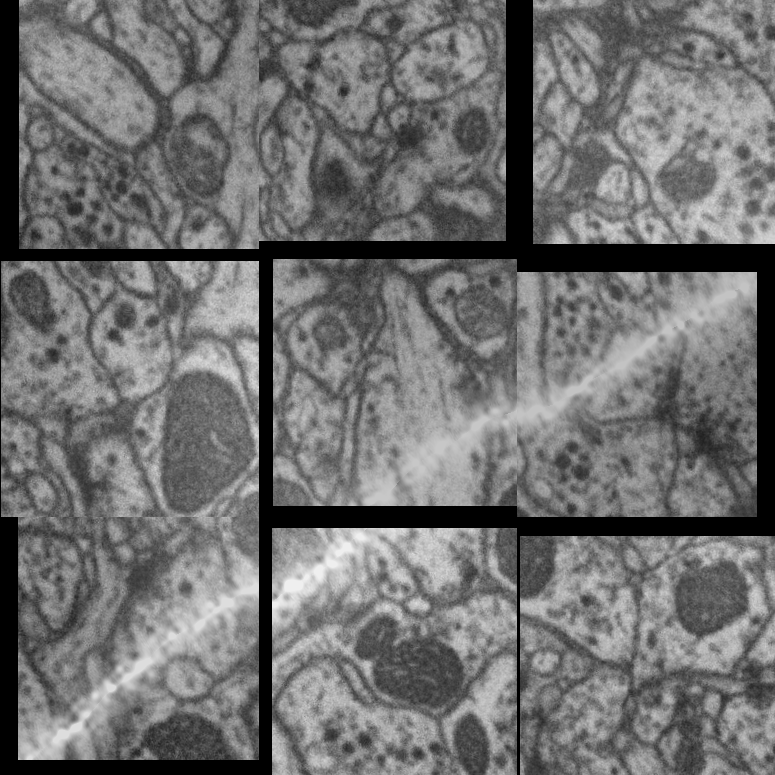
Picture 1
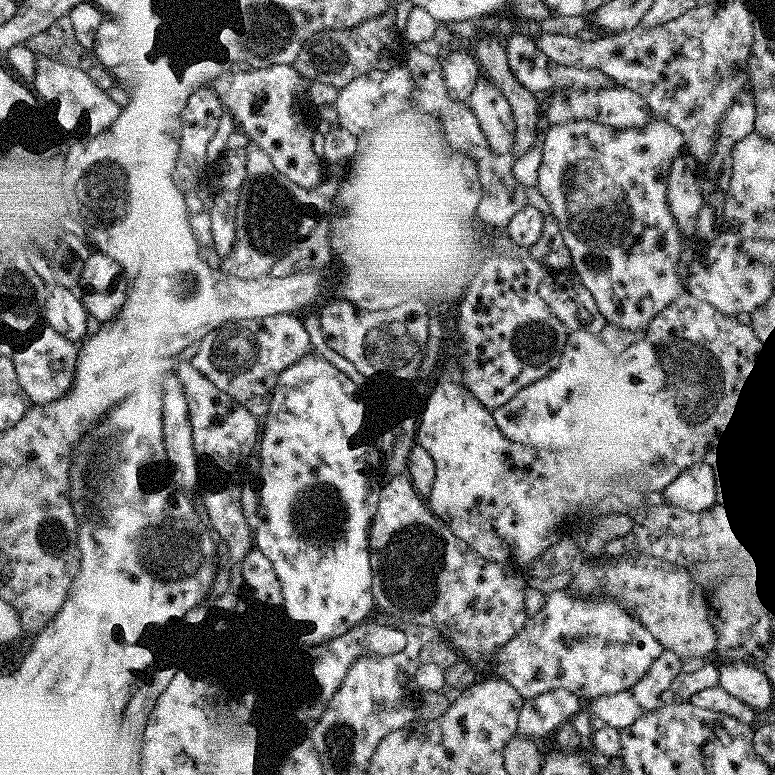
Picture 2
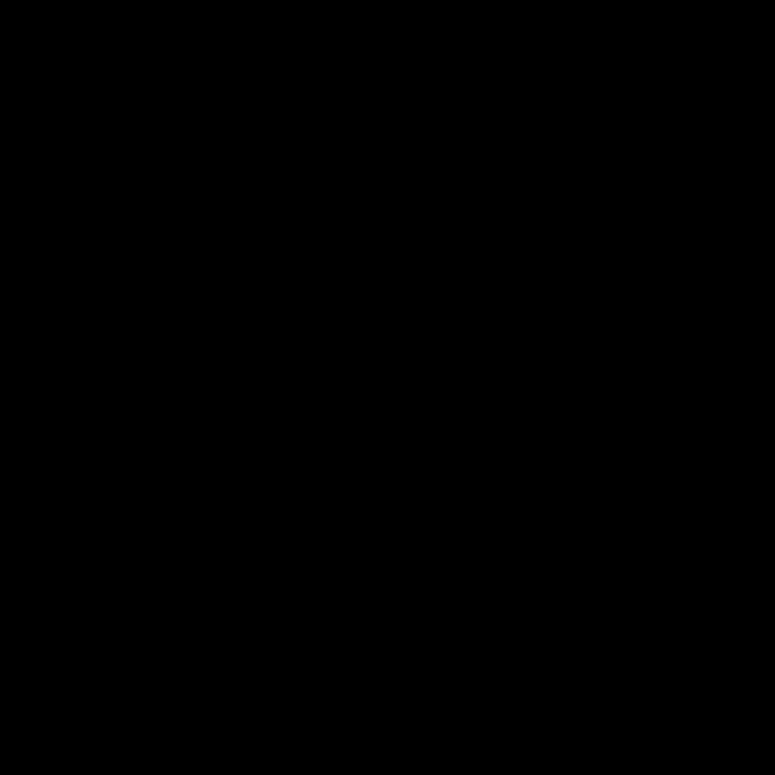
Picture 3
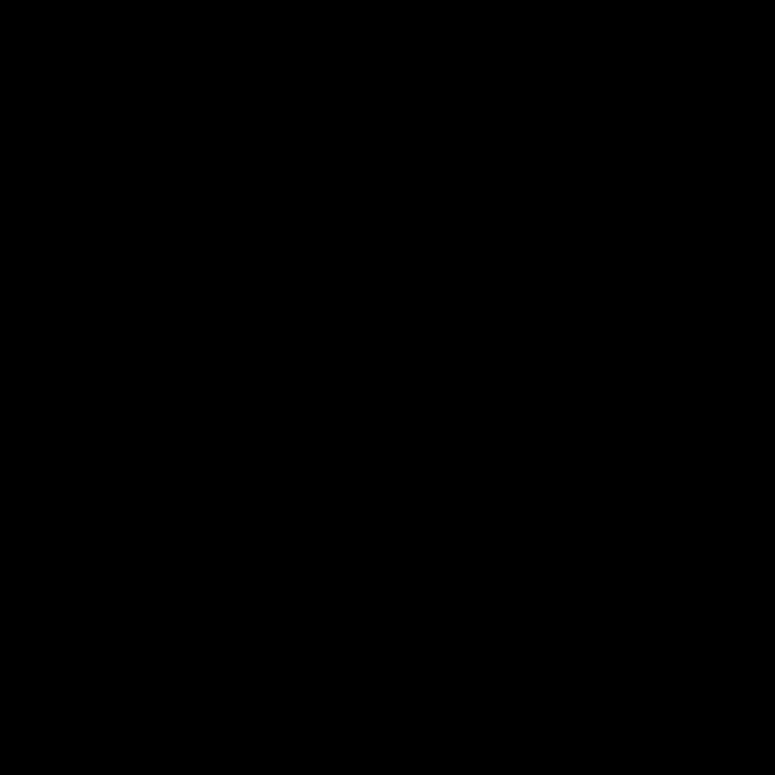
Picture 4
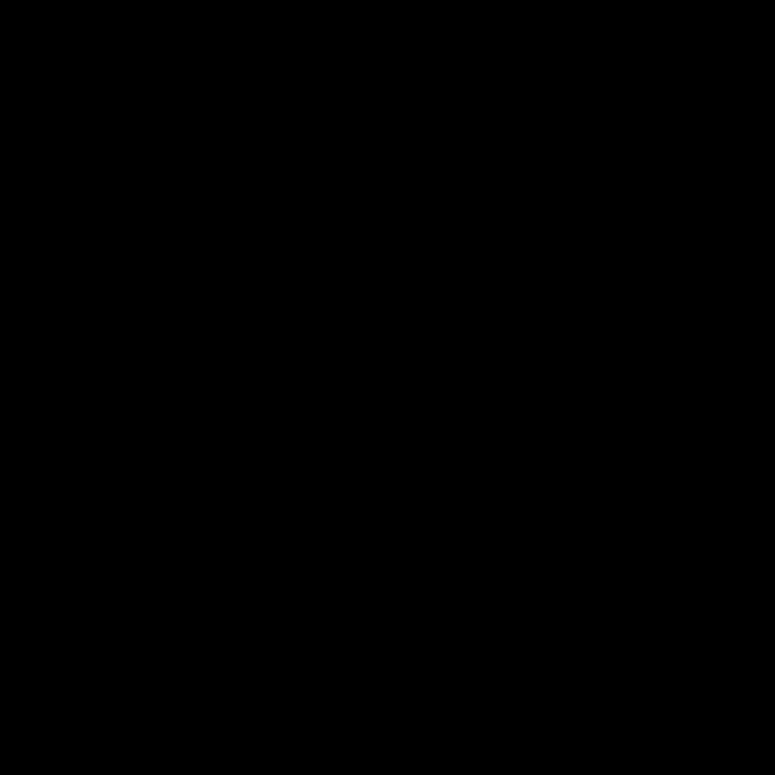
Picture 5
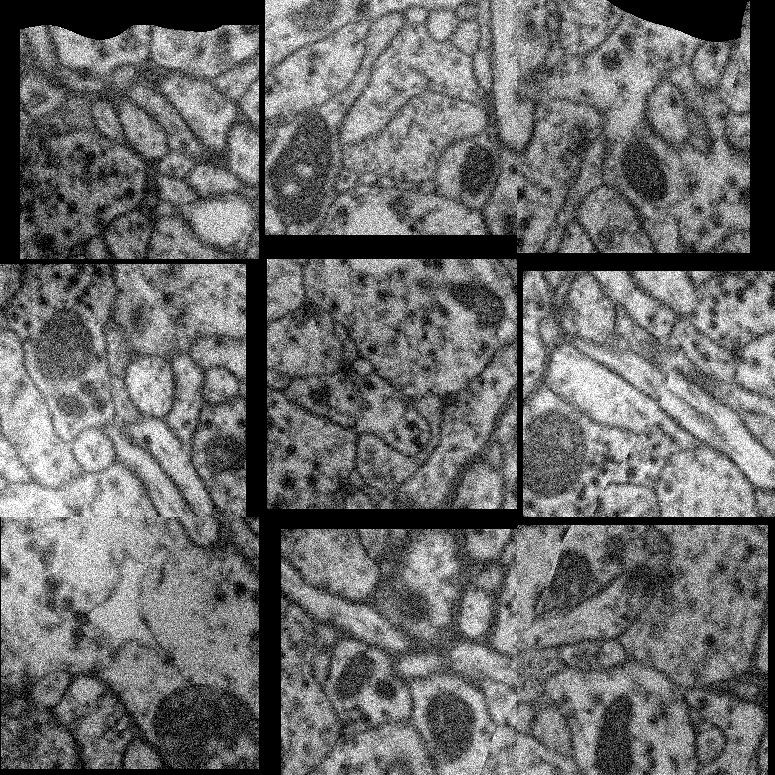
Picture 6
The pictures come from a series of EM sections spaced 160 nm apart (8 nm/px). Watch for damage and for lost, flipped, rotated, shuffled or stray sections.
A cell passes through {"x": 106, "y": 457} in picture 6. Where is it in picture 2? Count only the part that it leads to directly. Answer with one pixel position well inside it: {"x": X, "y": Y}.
{"x": 47, "y": 367}

